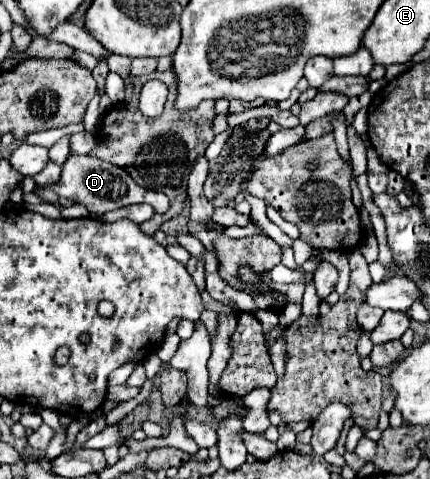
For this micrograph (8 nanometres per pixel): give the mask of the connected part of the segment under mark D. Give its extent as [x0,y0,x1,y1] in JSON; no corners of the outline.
[47,153,169,215]

